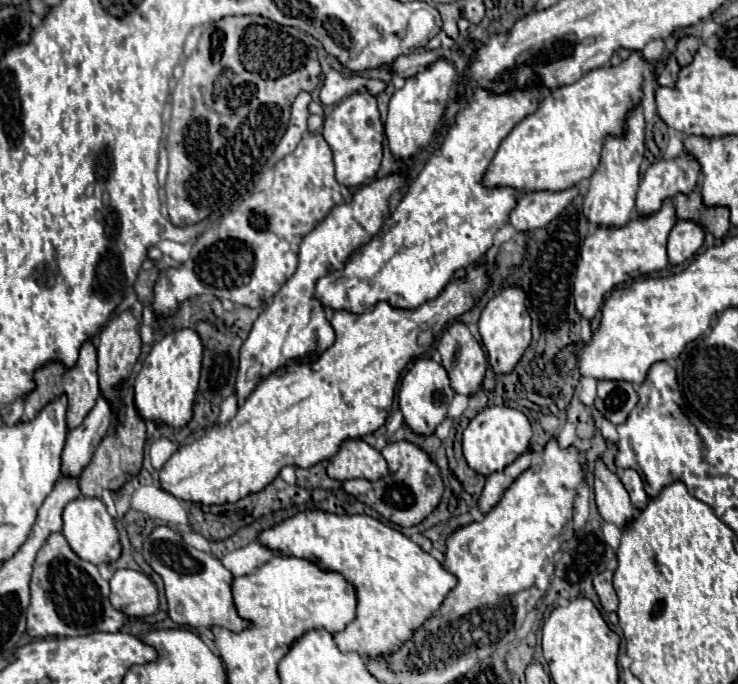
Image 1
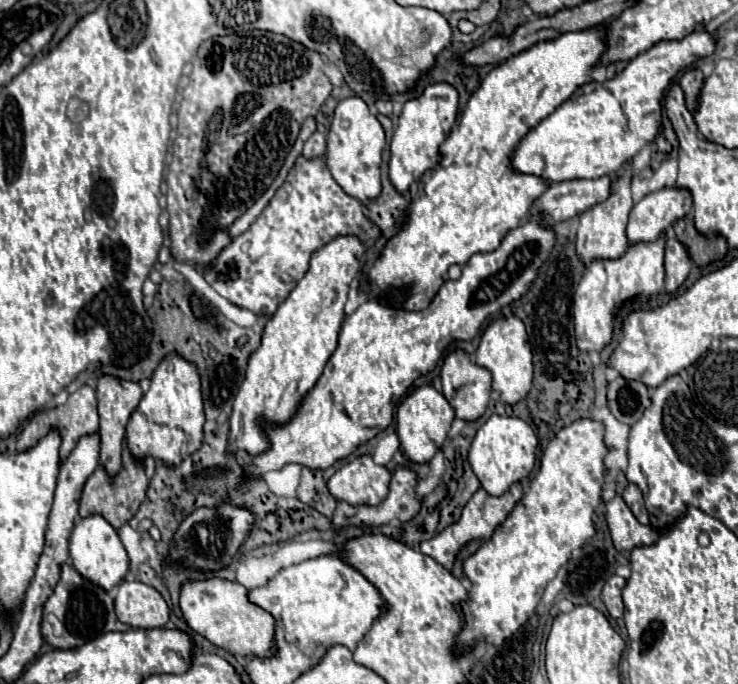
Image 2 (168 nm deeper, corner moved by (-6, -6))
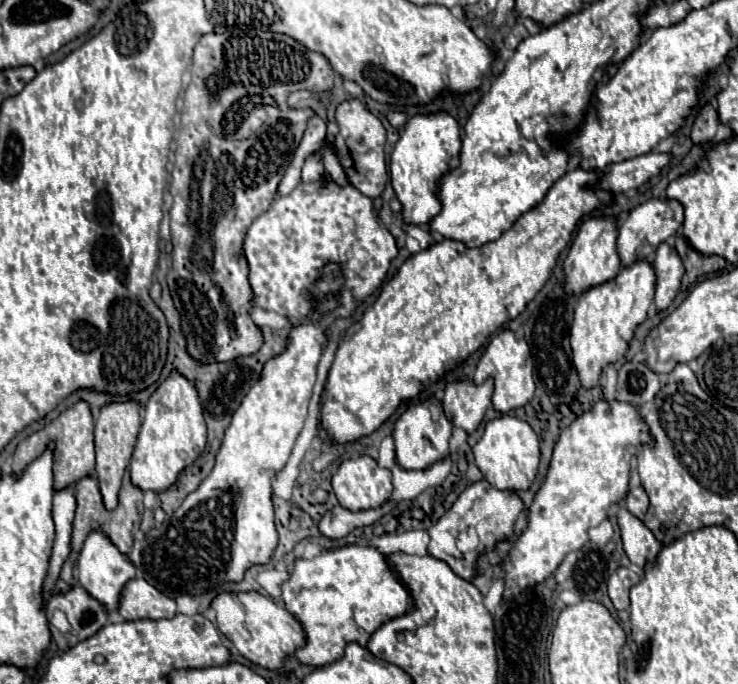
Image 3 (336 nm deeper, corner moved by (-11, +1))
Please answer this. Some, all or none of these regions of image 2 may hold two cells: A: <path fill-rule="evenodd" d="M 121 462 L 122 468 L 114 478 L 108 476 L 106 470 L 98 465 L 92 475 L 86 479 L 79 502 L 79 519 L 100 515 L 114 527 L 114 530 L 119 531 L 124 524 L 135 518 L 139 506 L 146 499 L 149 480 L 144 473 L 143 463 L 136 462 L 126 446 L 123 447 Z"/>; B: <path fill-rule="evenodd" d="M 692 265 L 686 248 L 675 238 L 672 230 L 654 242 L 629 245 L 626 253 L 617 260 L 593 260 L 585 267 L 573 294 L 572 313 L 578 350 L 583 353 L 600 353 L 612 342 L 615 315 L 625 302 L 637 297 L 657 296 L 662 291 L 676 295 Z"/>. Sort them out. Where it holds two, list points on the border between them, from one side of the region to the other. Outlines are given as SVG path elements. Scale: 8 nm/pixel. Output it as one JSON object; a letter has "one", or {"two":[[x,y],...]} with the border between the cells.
{"A":"one","B":{"two":[[665,235],[663,245],[664,290]]}}

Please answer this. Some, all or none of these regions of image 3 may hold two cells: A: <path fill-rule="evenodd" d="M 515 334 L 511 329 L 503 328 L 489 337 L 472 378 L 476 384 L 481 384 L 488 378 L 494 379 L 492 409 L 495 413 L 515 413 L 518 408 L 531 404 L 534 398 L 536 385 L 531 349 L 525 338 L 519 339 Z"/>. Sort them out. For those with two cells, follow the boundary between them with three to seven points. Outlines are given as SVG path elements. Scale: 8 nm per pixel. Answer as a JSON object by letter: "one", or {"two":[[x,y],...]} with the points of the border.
{"A":"one"}

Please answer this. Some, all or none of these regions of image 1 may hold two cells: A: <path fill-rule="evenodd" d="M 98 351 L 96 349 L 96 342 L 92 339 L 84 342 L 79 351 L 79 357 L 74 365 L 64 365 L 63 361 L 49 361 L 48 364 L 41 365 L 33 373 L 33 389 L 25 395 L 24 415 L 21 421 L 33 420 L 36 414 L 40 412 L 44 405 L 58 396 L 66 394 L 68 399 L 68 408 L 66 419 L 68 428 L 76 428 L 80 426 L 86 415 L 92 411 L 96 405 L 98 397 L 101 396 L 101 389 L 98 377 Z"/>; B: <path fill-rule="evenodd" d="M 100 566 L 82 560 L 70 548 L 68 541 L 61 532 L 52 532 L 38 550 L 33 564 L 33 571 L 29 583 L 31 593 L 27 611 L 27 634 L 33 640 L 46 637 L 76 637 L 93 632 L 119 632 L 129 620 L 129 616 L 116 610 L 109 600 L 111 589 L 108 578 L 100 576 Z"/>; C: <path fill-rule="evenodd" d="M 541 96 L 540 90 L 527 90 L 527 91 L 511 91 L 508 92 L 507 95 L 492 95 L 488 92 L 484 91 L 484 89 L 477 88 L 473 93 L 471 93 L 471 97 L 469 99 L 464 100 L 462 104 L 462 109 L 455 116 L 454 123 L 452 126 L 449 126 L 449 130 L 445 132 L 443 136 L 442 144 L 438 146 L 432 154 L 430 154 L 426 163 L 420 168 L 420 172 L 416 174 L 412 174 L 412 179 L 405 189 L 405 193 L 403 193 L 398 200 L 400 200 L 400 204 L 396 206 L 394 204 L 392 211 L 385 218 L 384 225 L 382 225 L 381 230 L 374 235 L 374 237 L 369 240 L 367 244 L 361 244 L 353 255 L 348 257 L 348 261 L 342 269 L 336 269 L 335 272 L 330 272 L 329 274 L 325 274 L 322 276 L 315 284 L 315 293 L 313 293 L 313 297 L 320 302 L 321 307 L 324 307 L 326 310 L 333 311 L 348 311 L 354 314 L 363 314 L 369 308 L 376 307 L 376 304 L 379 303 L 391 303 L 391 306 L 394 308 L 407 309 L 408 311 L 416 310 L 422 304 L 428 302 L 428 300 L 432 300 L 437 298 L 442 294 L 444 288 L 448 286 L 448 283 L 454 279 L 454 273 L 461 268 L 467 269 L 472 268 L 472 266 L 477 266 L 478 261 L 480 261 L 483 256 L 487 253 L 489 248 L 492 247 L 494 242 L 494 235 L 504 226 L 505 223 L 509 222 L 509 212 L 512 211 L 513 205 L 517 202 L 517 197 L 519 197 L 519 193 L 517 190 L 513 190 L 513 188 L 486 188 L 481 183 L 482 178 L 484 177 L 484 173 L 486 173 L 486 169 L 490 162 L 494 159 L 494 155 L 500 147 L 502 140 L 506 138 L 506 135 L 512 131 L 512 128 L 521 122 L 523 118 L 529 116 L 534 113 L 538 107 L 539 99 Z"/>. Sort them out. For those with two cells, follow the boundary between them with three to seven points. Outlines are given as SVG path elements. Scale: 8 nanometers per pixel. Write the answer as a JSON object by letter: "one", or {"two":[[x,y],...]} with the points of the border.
{"A":"one","B":"one","C":"one"}

